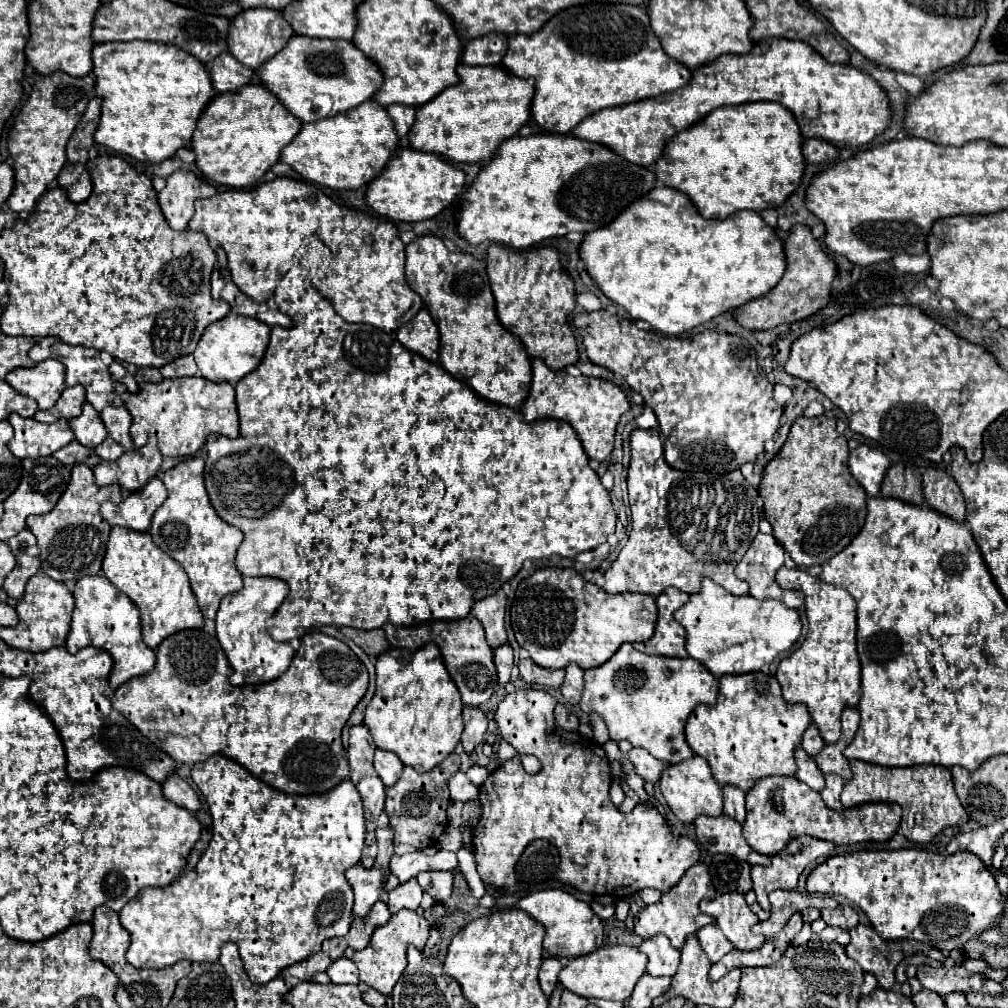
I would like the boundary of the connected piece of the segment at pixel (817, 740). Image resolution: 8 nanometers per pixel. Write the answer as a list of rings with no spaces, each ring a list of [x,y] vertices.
[[[812,724],[806,732],[804,732],[804,740],[802,740],[802,748],[810,754],[810,756],[816,756],[822,748],[824,748],[824,740],[820,738],[818,734],[818,728]]]

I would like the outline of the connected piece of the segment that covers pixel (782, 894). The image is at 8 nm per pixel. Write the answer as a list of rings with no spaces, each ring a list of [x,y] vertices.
[[[776,890],[770,894],[770,904],[772,904],[772,910],[770,910],[772,916],[766,922],[758,922],[752,928],[754,934],[764,934],[766,938],[770,938],[772,934],[778,934],[786,926],[792,914],[812,906],[810,894],[800,894],[798,890]]]

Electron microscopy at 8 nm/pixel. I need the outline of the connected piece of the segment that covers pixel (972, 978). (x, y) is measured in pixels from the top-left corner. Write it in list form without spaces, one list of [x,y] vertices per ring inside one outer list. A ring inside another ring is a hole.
[[[920,966],[916,978],[926,990],[932,990],[940,996],[950,992],[986,992],[986,994],[1002,994],[1002,984],[984,978],[982,974],[970,974],[962,966],[956,968],[928,968]]]

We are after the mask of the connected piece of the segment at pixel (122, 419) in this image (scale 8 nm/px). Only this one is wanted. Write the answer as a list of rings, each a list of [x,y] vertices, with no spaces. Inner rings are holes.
[[[108,406],[108,408],[102,410],[100,416],[102,416],[102,420],[104,420],[106,428],[108,428],[108,434],[110,434],[120,446],[124,446],[126,450],[132,450],[132,448],[134,448],[134,442],[132,442],[132,438],[130,438],[130,434],[128,434],[132,418],[130,418],[128,410],[124,410],[124,406],[120,406],[120,408]]]

